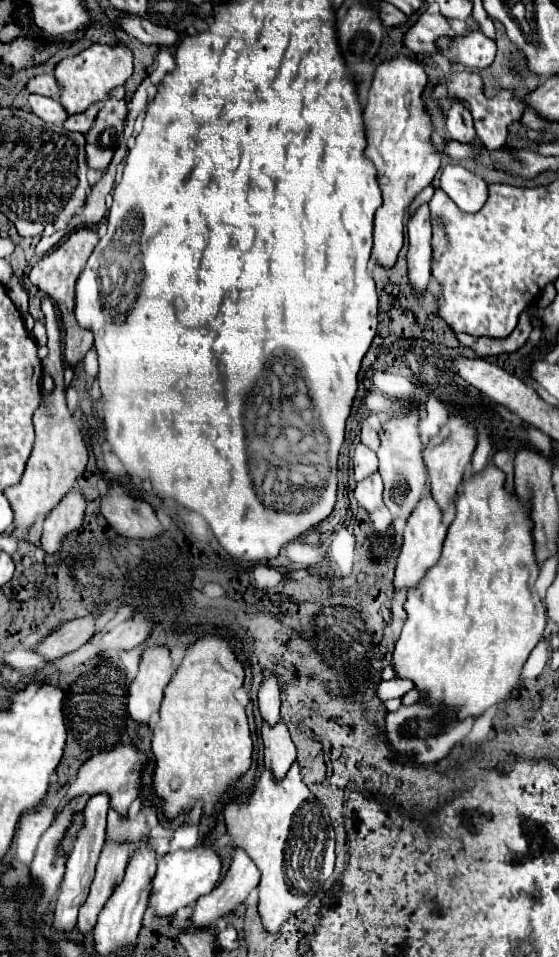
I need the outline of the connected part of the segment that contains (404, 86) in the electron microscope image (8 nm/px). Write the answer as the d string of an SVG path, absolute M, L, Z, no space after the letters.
M397 54L377 66L373 84L369 88L369 102L365 106L367 126L367 150L365 154L377 168L377 180L383 192L383 206L375 212L375 244L377 262L391 268L405 240L403 214L411 200L433 182L439 166L441 152L433 146L431 118L423 102L423 90L427 88L427 74L423 66L405 54Z

